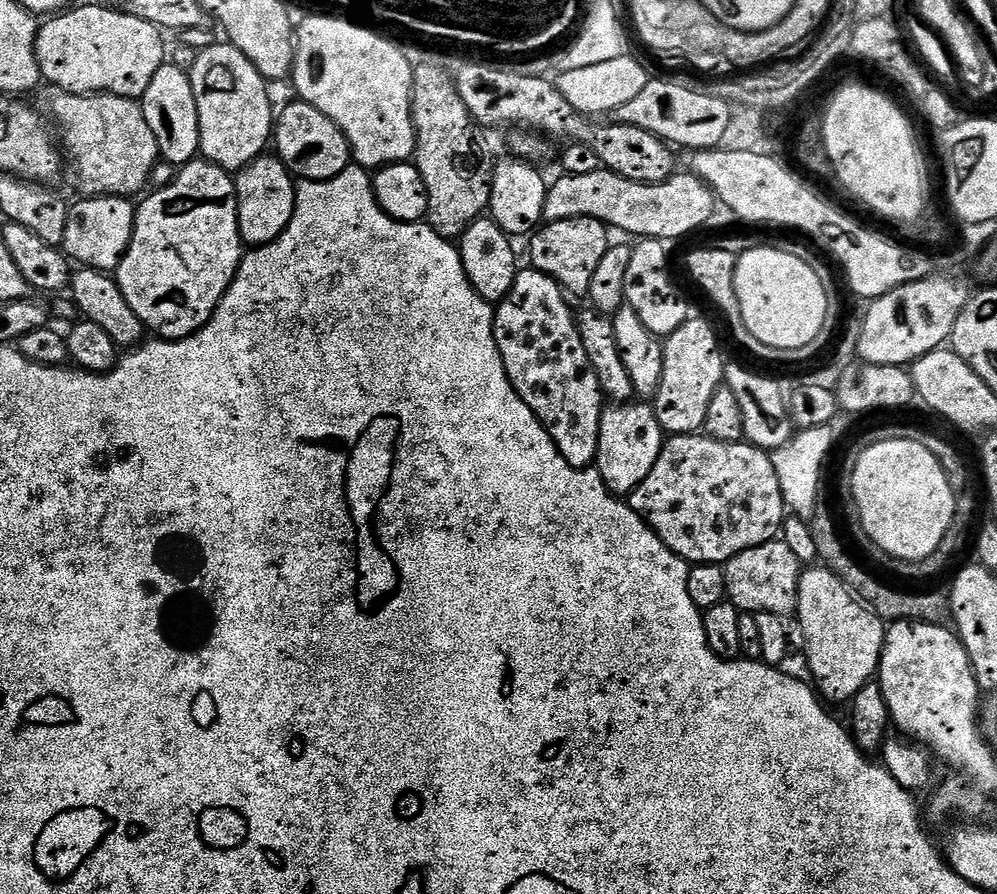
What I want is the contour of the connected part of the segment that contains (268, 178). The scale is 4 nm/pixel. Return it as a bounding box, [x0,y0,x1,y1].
[234,154,296,245]

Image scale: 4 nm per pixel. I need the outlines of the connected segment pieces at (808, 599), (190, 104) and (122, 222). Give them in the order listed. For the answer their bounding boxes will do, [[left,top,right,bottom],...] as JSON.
[[795,566,885,702],[142,62,200,166],[64,196,137,273]]

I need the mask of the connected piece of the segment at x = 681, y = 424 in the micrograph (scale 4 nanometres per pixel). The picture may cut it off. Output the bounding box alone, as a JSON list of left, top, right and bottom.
[654,318,726,436]

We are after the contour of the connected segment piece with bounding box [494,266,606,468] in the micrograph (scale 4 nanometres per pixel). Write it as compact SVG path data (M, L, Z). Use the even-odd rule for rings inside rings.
M531 266L521 267L517 271L514 278L514 286L510 290L510 294L506 294L506 298L501 300L494 308L494 338L498 342L498 350L504 359L506 366L506 374L509 382L514 386L514 390L522 398L522 402L526 402L526 406L530 406L530 410L534 410L534 414L542 422L542 426L550 434L550 438L558 446L558 450L566 458L566 462L570 462L570 466L575 468L587 468L595 461L596 451L598 450L598 434L600 433L600 419L606 407L606 397L600 390L598 382L598 374L594 374L594 366L590 362L590 357L586 354L586 346L582 346L582 338L576 329L576 318L573 309L568 309L566 301L566 293L560 287L560 283L554 278L550 278L544 272L539 272L537 268Z

